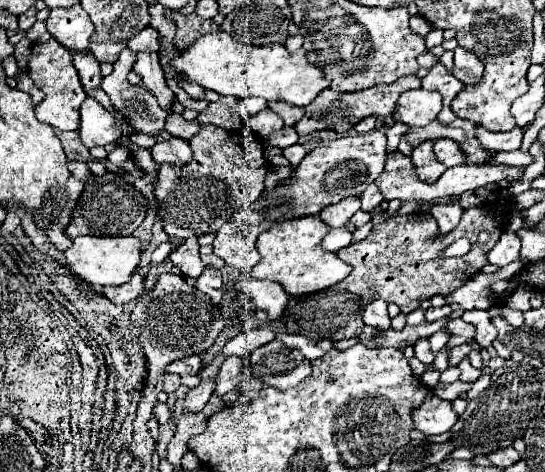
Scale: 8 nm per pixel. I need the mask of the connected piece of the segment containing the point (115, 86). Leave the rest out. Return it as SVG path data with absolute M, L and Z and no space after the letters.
M124 48L124 50L120 52L120 58L118 58L116 64L114 64L114 72L112 72L110 76L102 78L102 90L110 96L116 112L120 112L120 114L124 116L124 120L126 120L134 130L156 136L160 130L164 130L164 120L166 120L168 112L164 112L164 110L160 108L160 104L156 102L156 96L154 96L152 92L148 92L144 86L134 86L134 84L128 82L126 76L128 76L128 72L132 70L134 62L136 62L136 54L134 54L130 48Z

